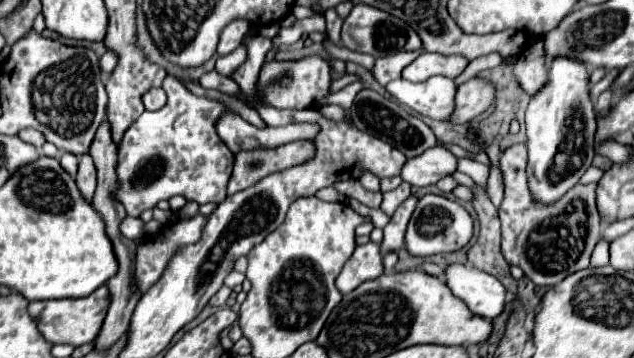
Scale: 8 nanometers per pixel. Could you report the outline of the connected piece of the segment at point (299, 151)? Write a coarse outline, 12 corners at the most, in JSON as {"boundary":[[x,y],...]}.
{"boundary":[[313,142],[235,154],[227,194],[303,164]]}

